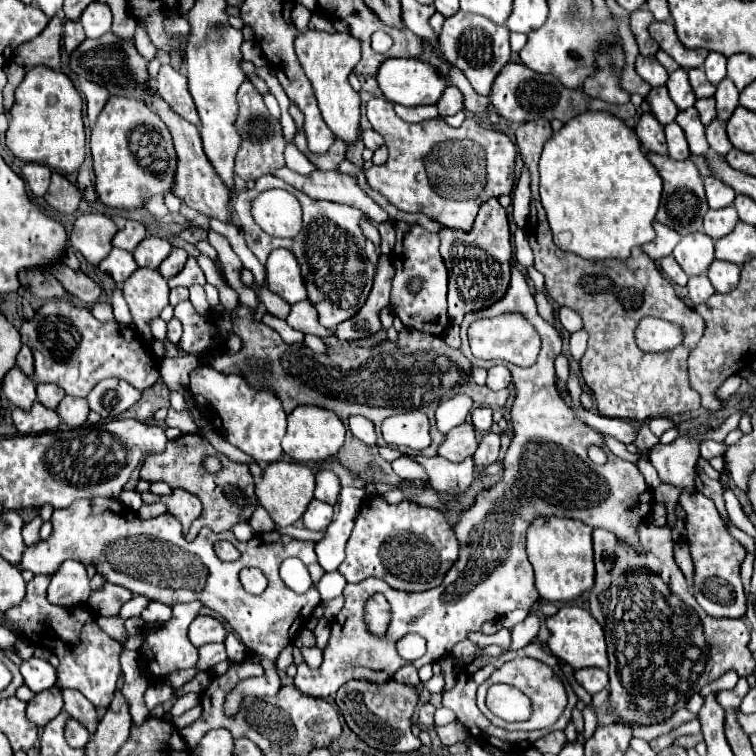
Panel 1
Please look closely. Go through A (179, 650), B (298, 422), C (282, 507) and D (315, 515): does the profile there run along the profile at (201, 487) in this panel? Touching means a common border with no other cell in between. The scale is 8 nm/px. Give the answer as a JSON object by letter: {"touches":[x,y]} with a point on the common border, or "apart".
{"A":"apart","B":"apart","C":{"touches":[254,491]},"D":"apart"}

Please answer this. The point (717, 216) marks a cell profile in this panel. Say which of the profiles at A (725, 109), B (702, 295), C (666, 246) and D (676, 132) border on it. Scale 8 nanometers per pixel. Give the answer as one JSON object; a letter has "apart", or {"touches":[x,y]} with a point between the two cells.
{"A":"apart","B":"apart","C":"apart","D":"apart"}

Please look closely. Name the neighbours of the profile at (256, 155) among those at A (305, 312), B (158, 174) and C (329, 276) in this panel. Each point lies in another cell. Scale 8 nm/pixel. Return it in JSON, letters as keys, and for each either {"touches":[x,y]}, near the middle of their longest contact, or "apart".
{"A":"apart","B":"apart","C":{"touches":[264,175]}}

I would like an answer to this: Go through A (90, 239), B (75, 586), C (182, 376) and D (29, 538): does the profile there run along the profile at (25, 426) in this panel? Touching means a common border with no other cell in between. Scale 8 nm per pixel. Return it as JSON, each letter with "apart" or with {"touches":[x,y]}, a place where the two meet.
{"A":"apart","B":"apart","C":"apart","D":"apart"}

